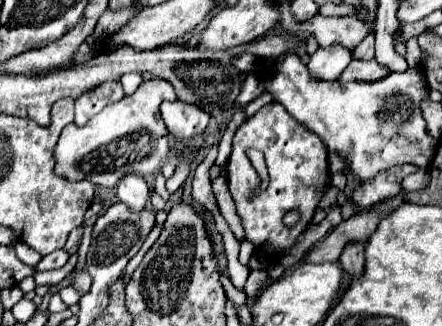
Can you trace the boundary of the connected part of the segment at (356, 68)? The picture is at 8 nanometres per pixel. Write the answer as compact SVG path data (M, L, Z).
M353 59L349 63L349 67L341 73L341 83L347 83L347 81L377 81L381 77L385 77L389 73L387 67L379 65L375 59L369 59L369 61L363 61L363 59Z

